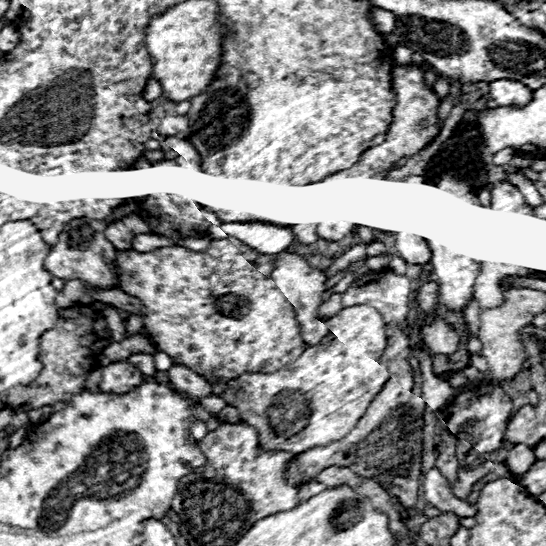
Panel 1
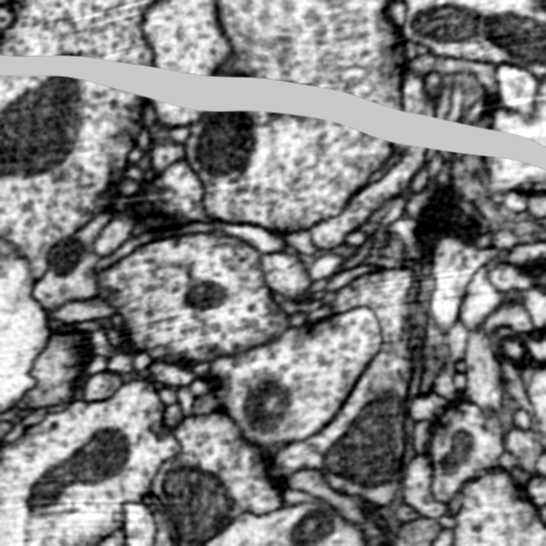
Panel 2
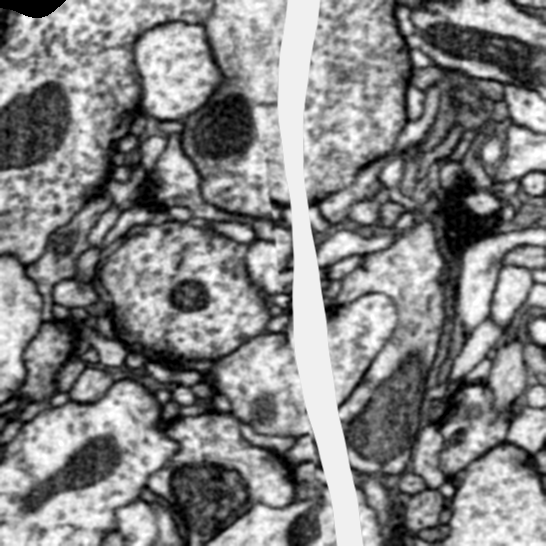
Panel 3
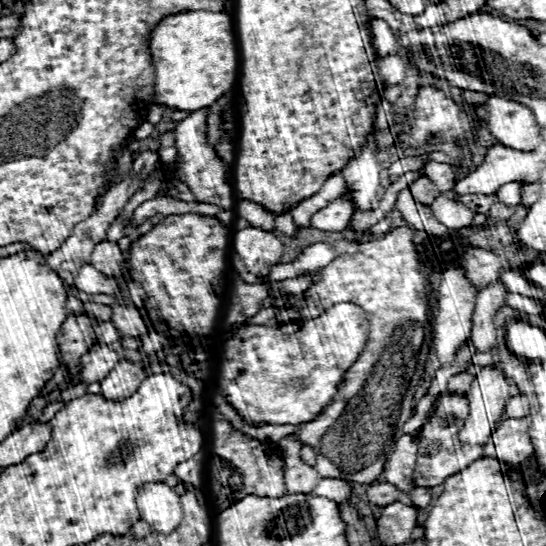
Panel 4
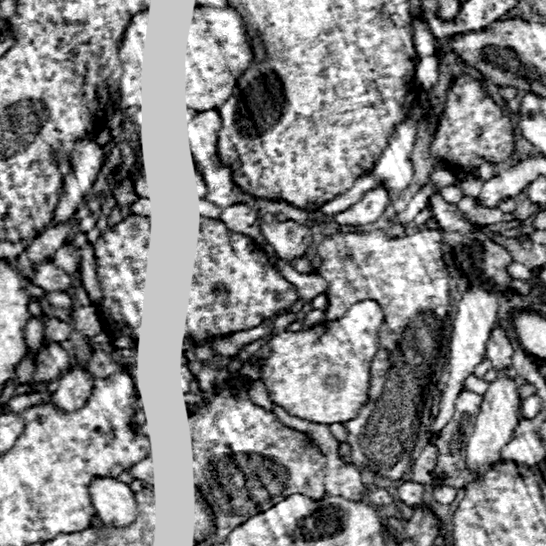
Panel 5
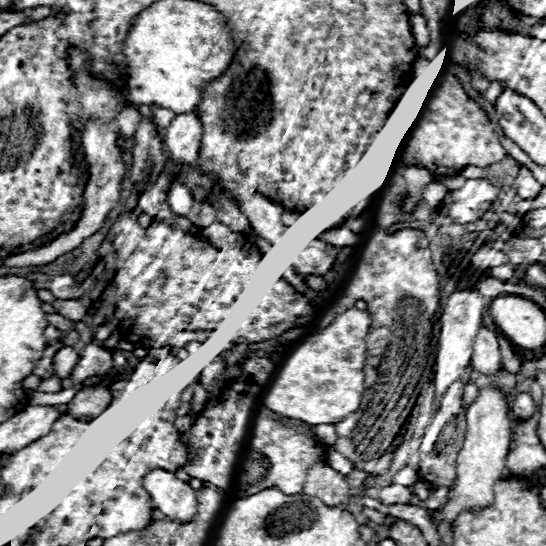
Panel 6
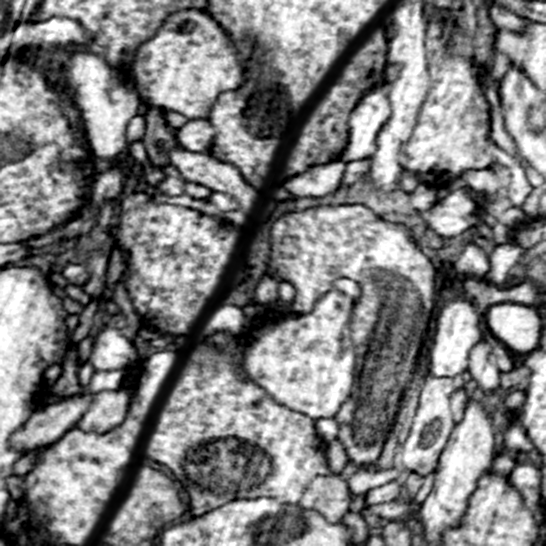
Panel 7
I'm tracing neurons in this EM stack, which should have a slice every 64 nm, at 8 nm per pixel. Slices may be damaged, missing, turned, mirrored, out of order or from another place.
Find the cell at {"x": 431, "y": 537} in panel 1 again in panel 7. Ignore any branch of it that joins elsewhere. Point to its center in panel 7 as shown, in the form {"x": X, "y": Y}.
{"x": 398, "y": 538}

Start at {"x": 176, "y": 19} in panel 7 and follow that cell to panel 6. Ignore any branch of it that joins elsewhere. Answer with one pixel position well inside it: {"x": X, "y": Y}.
{"x": 183, "y": 42}

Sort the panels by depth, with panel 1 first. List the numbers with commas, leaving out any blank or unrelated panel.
1, 2, 3, 4, 5, 6, 7

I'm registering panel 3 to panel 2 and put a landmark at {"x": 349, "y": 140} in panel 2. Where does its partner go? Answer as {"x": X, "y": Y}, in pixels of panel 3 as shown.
{"x": 363, "y": 113}

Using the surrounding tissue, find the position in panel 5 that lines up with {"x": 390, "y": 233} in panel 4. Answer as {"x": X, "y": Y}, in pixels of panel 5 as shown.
{"x": 419, "y": 233}

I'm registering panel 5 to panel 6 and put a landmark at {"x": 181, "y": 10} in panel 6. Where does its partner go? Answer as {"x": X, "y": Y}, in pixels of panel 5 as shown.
{"x": 205, "y": 15}

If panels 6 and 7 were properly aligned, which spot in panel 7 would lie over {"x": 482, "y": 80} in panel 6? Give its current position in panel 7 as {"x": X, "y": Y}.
{"x": 487, "y": 68}

